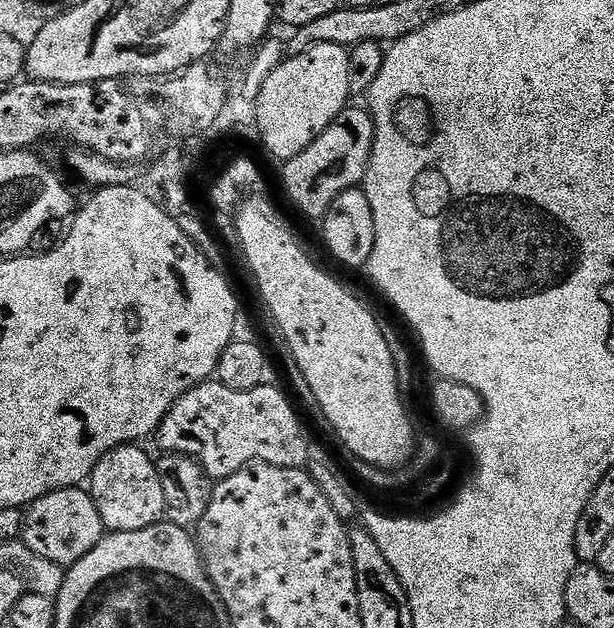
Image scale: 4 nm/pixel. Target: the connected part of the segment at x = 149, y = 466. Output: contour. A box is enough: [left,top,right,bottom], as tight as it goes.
[85,440,164,528]

